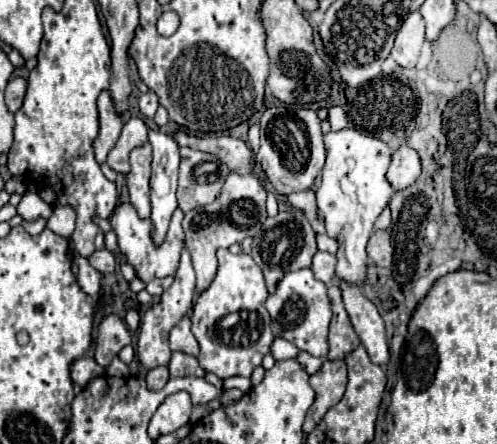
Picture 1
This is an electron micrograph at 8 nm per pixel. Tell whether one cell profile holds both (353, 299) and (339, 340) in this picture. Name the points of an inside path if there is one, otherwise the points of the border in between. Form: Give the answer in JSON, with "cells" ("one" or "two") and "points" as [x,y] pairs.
{"cells":"two","points":[[337,283],[342,293],[346,312],[358,338],[360,338],[361,345]]}

